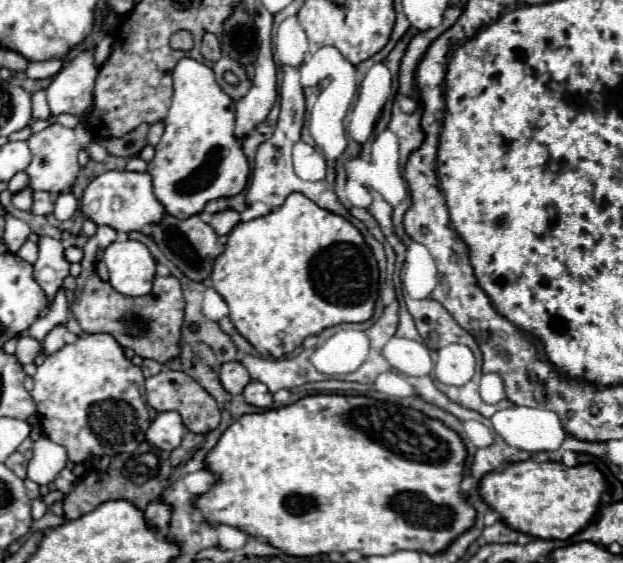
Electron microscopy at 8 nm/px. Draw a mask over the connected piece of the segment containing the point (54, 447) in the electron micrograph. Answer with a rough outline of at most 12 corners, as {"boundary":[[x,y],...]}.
{"boundary":[[46,435],[34,441],[28,477],[48,485],[66,467],[68,453]]}

